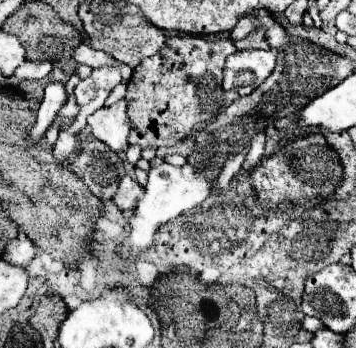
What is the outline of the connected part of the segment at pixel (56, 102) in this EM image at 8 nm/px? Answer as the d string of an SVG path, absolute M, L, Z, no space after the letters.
M49 81L45 87L45 97L39 105L39 113L37 113L37 123L31 129L31 139L39 141L39 137L47 131L47 127L53 123L53 119L57 117L57 111L67 103L67 93L65 93L65 85L59 81Z

